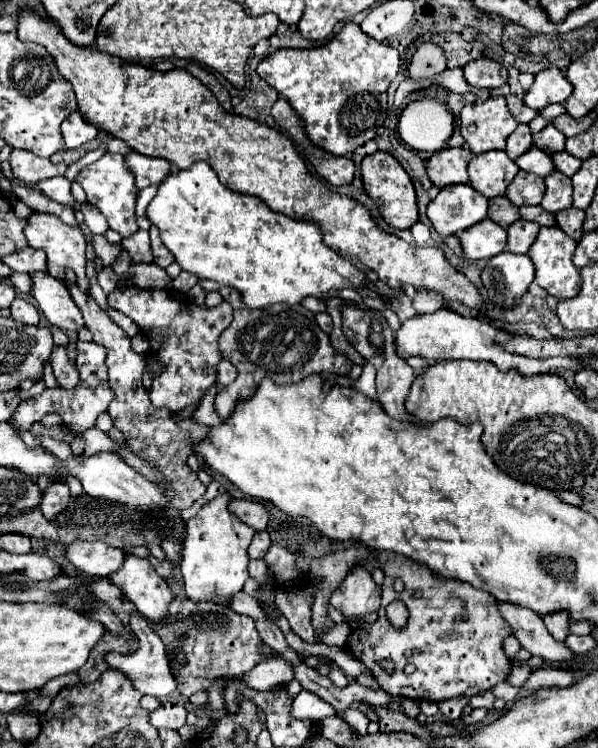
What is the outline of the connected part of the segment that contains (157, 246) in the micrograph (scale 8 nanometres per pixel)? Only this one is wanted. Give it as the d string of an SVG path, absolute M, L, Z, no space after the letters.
M151 226L149 230L151 234L151 250L153 250L153 256L155 256L155 264L161 266L161 268L167 268L169 264L175 262L175 258L171 256L171 252L167 252L167 248L163 246L161 238L159 238L159 230L155 226Z

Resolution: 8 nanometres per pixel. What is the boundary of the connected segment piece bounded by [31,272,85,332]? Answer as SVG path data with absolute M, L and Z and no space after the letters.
M37 272L33 276L31 294L37 300L41 312L49 320L49 324L53 324L65 332L77 332L85 326L83 316L81 316L77 304L73 302L65 282L57 280L49 274Z

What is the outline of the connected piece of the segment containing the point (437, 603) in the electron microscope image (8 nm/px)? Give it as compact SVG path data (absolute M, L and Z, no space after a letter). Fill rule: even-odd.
M379 552L377 560L385 572L381 608L377 610L379 618L373 624L367 624L363 634L361 628L355 628L347 638L345 650L373 672L375 680L387 694L441 702L455 696L471 698L507 680L511 660L505 656L501 644L505 636L511 634L511 628L499 614L497 600L493 596L487 596L487 592L479 592L477 588L469 588L469 584L459 584L459 580L439 580L439 576L431 576L423 564L415 564L405 556L395 556L395 552ZM395 578L403 578L403 592L393 590ZM393 600L403 600L409 608L411 616L403 630L395 630L385 618L385 608ZM407 648L415 650L415 660L405 658L403 652ZM383 658L395 662L393 674L385 674L381 670L379 662ZM407 662L415 662L415 676L403 672Z

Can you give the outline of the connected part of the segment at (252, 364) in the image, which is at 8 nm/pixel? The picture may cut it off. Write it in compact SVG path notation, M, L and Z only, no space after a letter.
M221 288L219 294L235 312L231 326L219 338L219 346L223 358L237 368L235 382L221 390L215 398L215 410L223 420L233 414L239 400L247 400L255 394L255 388L263 378L271 378L273 382L299 382L311 374L329 372L345 376L351 370L353 362L347 356L337 354L329 342L329 336L317 326L315 314L301 304L273 304L271 308L251 312L241 302L241 296L235 292L235 288Z

